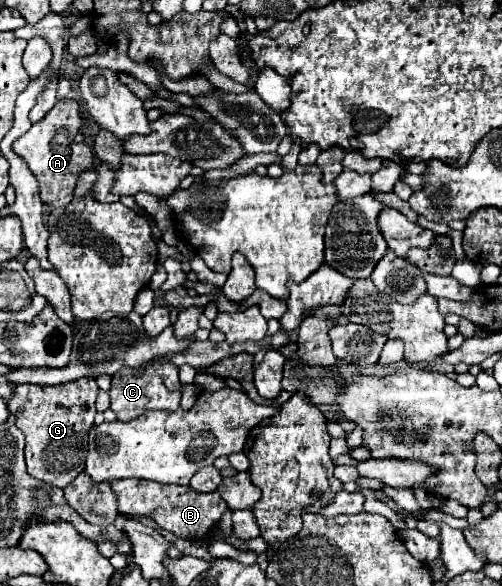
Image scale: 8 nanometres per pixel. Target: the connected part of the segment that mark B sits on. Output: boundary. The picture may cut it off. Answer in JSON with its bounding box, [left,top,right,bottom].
[112,479,228,541]

